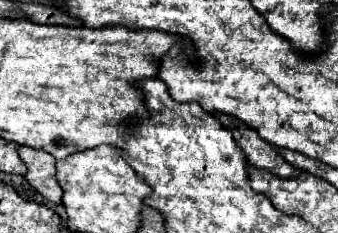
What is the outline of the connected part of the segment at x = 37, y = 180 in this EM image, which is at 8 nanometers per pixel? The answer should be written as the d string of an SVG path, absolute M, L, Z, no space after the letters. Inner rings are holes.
M20 148L20 160L24 160L28 172L26 180L28 184L42 194L46 200L60 204L62 202L62 192L60 186L56 184L56 160L48 156L46 152L34 150L34 148Z

